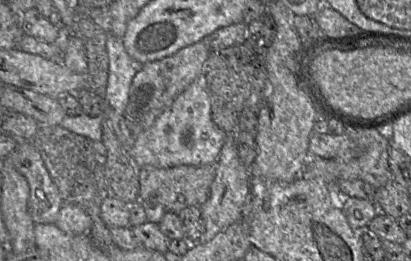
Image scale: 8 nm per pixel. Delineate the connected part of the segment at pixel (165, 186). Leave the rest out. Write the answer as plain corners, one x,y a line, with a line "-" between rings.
216,163
202,166
179,165
169,168
142,166
138,168
139,201
156,202
164,206
166,211
175,213
190,206
201,207
210,195
215,175

